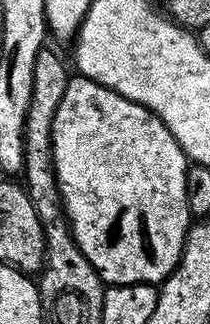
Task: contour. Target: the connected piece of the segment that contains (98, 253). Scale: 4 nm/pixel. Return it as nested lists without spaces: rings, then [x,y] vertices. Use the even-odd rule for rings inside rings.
[[[71,77],[67,80],[65,97],[61,97],[61,105],[53,117],[53,133],[51,134],[51,148],[55,158],[55,176],[59,186],[59,197],[67,212],[67,222],[71,225],[71,235],[77,241],[81,253],[97,269],[97,273],[103,278],[104,284],[120,287],[121,285],[133,285],[134,283],[162,284],[163,281],[174,273],[182,257],[183,248],[186,245],[187,233],[192,227],[193,216],[187,204],[187,169],[189,160],[187,154],[177,145],[173,133],[169,133],[167,126],[148,107],[142,107],[139,103],[129,101],[121,97],[113,89],[101,85],[92,79]]]

